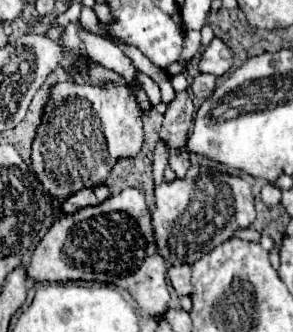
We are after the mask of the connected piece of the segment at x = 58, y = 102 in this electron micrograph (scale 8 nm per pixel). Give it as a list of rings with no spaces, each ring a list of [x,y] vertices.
[[[76,82],[52,84],[30,156],[44,194],[52,200],[66,200],[90,184],[104,182],[120,158],[134,158],[144,144],[140,116],[134,94],[118,82],[104,82],[102,86]]]

